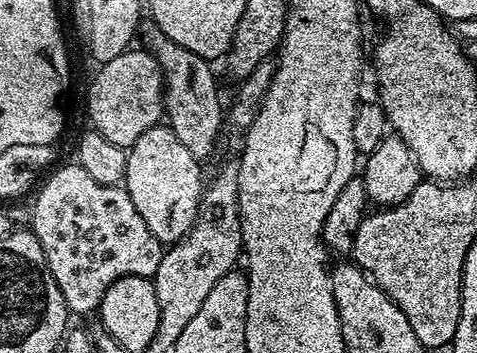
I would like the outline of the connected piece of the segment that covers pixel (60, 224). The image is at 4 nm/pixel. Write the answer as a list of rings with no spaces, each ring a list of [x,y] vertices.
[[[76,164],[59,167],[42,184],[33,202],[31,229],[39,240],[39,248],[43,248],[43,256],[51,276],[55,276],[55,284],[59,284],[65,307],[73,316],[89,314],[92,310],[94,313],[100,307],[109,285],[123,276],[153,278],[163,253],[163,243],[153,235],[151,228],[147,228],[124,185],[99,184],[99,180],[94,180]]]

